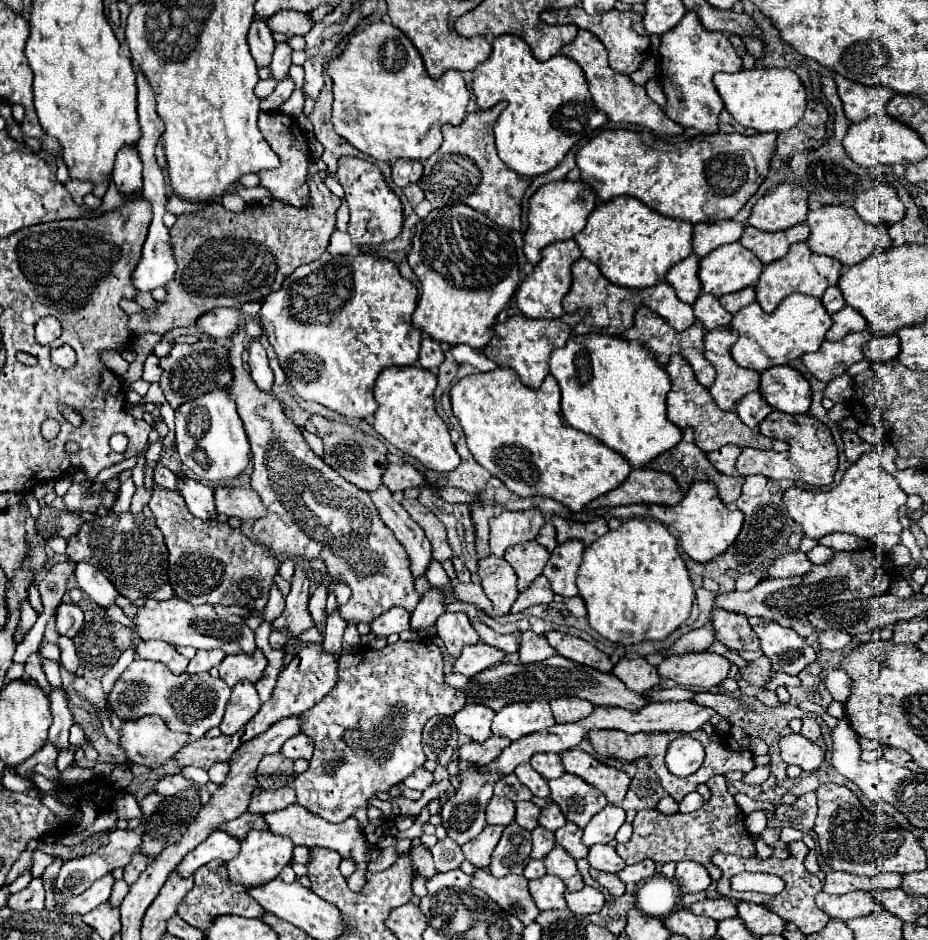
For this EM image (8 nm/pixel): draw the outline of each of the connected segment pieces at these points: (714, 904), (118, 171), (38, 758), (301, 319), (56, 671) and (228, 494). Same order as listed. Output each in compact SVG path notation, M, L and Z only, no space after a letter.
M720 896L720 898L706 898L706 900L702 900L702 902L692 904L692 906L690 906L690 912L696 914L696 916L714 918L716 922L738 916L734 902L730 902L730 900L722 898L722 896Z
M122 148L118 152L112 182L122 196L142 194L142 162L136 154L136 148Z
M46 740L46 744L30 760L26 760L20 766L16 766L16 770L18 770L20 776L28 776L32 772L40 772L40 774L44 774L50 780L58 780L60 772L56 768L56 756L58 756L58 746L54 746L52 742Z
M324 252L314 262L296 268L282 282L280 290L270 292L260 308L260 324L288 382L300 398L318 402L346 418L368 418L378 408L372 396L378 374L388 366L414 366L418 362L420 332L410 322L416 302L416 286L402 278L398 266L388 258L370 254L334 256Z
M44 658L42 660L42 670L44 670L44 676L46 676L46 680L54 686L60 686L62 684L62 680L60 680L60 668L58 668L58 662L56 660L48 660L48 658Z
M216 486L214 488L216 512L224 516L238 516L240 520L256 520L266 514L266 508L258 500L258 494L250 488L238 486Z

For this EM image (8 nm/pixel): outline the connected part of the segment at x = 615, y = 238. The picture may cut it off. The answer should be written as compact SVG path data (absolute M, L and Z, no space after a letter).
M620 196L596 204L576 242L582 256L594 262L610 282L626 288L646 288L662 282L672 264L692 254L692 224L662 216L638 198Z

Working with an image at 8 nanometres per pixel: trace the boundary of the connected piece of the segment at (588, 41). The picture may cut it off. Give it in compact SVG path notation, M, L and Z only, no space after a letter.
M578 30L578 36L566 44L562 50L560 50L564 56L570 56L572 60L576 60L586 76L586 84L588 84L588 90L592 94L592 100L594 100L594 106L600 108L608 120L612 122L628 122L628 124L640 124L640 126L646 126L648 130L656 132L656 134L664 134L664 136L680 136L684 132L682 126L674 124L664 112L662 108L652 102L648 96L646 96L646 90L638 84L634 84L628 76L624 74L616 74L610 66L608 66L608 54L606 54L606 48L604 44L590 32L586 30Z

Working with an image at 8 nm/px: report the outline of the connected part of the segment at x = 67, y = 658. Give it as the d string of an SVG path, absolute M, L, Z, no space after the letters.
M60 638L60 640L56 642L56 646L60 648L60 662L62 662L62 666L64 666L70 674L76 674L78 656L76 656L76 650L74 650L74 642L72 642L72 640L66 640L66 638Z

